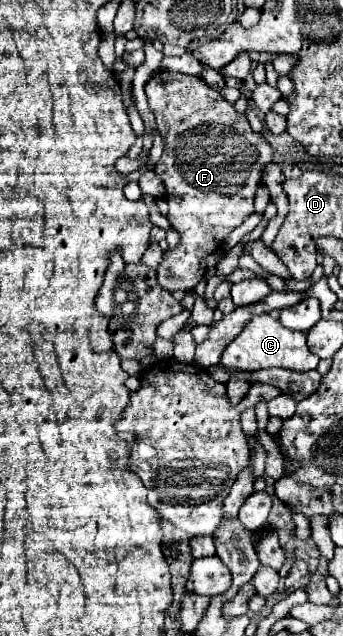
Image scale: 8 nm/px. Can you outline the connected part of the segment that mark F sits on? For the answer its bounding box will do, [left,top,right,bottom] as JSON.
[145,70,273,290]

